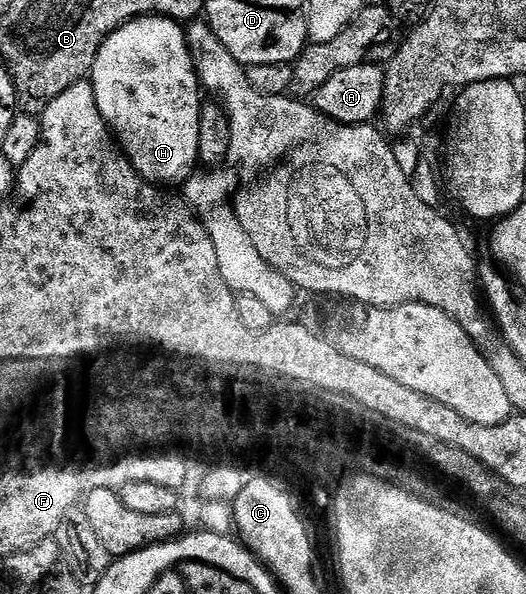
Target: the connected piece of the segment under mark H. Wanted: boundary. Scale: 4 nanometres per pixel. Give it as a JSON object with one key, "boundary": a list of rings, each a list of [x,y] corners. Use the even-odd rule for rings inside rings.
{"boundary":[[[162,16],[131,19],[131,21],[126,22],[120,30],[114,30],[113,33],[107,37],[105,44],[99,49],[99,55],[95,61],[95,67],[91,69],[89,81],[95,88],[95,99],[97,100],[97,108],[101,112],[101,116],[107,121],[107,126],[111,129],[119,149],[126,154],[127,159],[133,164],[136,172],[140,174],[146,182],[150,182],[152,186],[158,186],[160,188],[171,188],[174,182],[179,182],[178,184],[186,183],[199,162],[199,116],[203,113],[205,102],[204,99],[199,99],[199,94],[201,95],[199,77],[197,76],[195,65],[191,59],[191,52],[187,47],[187,35],[184,27],[176,22],[174,18],[165,18]]]}

